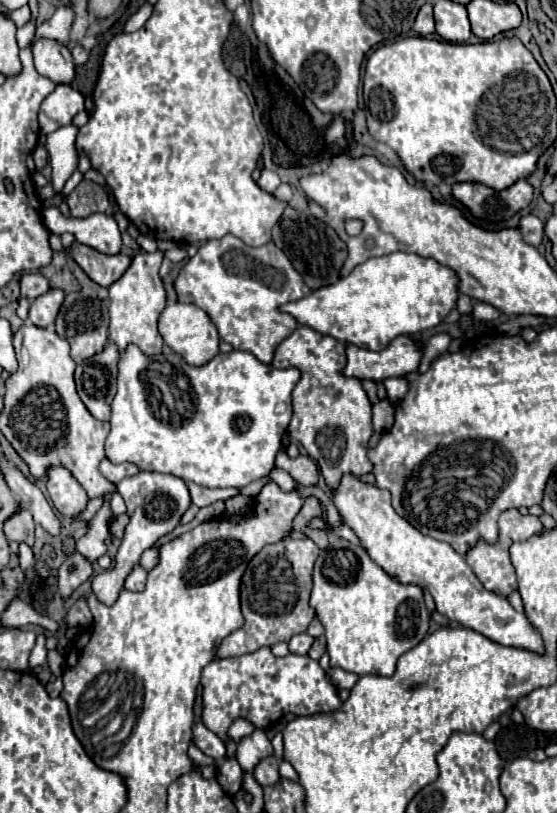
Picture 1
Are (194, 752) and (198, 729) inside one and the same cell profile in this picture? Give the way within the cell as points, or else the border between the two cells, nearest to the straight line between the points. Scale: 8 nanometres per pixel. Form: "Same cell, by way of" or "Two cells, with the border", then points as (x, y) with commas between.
Two cells, with the border (192, 741), (195, 741), (195, 744), (207, 756), (210, 756), (213, 760), (216, 760), (219, 764)

